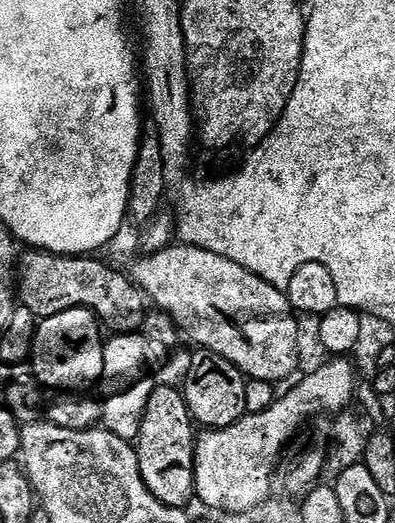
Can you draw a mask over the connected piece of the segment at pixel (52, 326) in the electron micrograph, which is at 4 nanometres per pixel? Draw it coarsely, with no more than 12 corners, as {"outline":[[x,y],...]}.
{"outline":[[81,307],[38,323],[29,366],[71,392],[103,376],[98,318]]}

